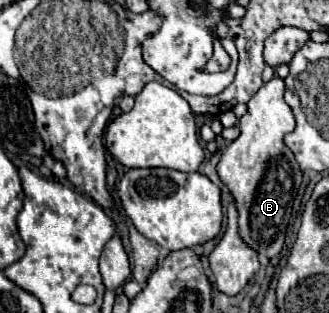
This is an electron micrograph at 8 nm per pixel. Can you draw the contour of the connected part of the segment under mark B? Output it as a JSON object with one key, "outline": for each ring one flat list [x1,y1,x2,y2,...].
{"outline":[[277,76,261,86,261,90,247,104,249,112,239,118,239,130,241,130,239,138,225,148,217,164,217,174,221,182,229,188,231,198,235,200,235,206,239,212,239,236,251,250,255,250,263,258,263,266,281,254,287,224,291,218,293,200,297,196,297,190,301,186,301,176,303,176,293,152,283,144,283,136,295,128,295,116,287,106,287,102,283,100,283,92,285,92,285,84]]}

